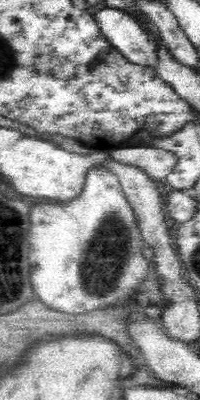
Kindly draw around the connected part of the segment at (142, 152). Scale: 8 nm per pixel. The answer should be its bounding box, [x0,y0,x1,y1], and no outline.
[110,146,178,183]

